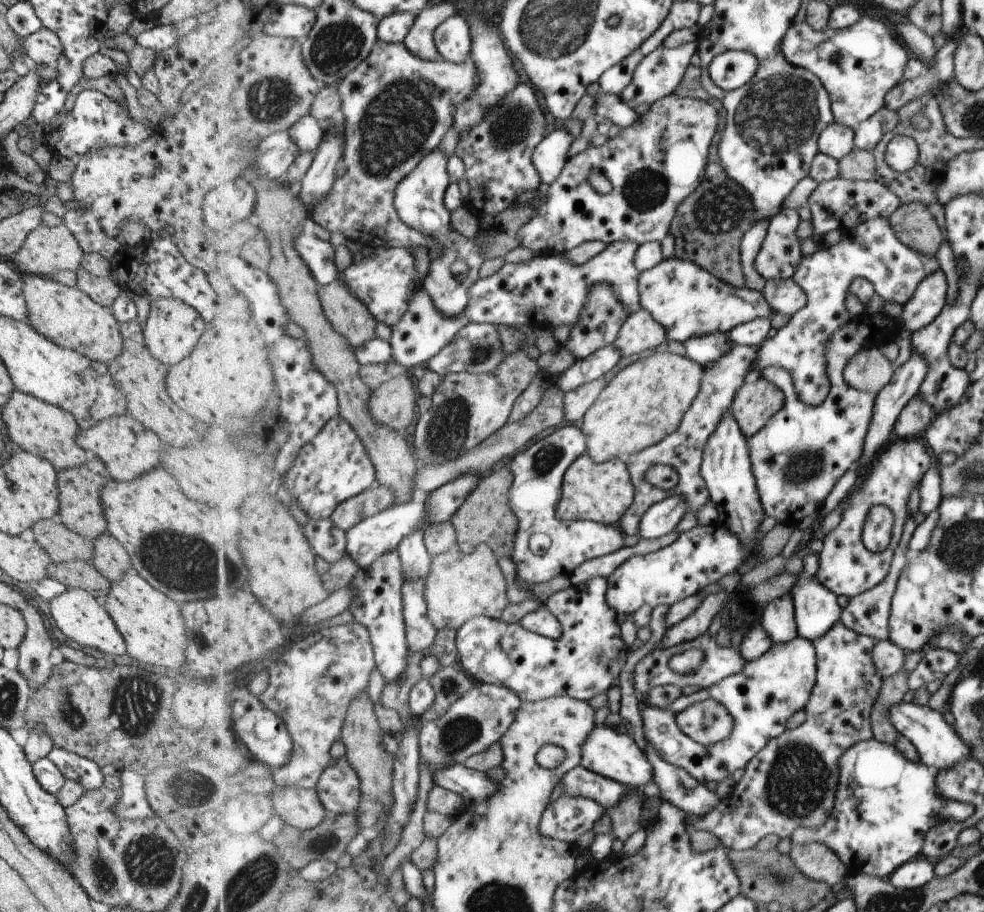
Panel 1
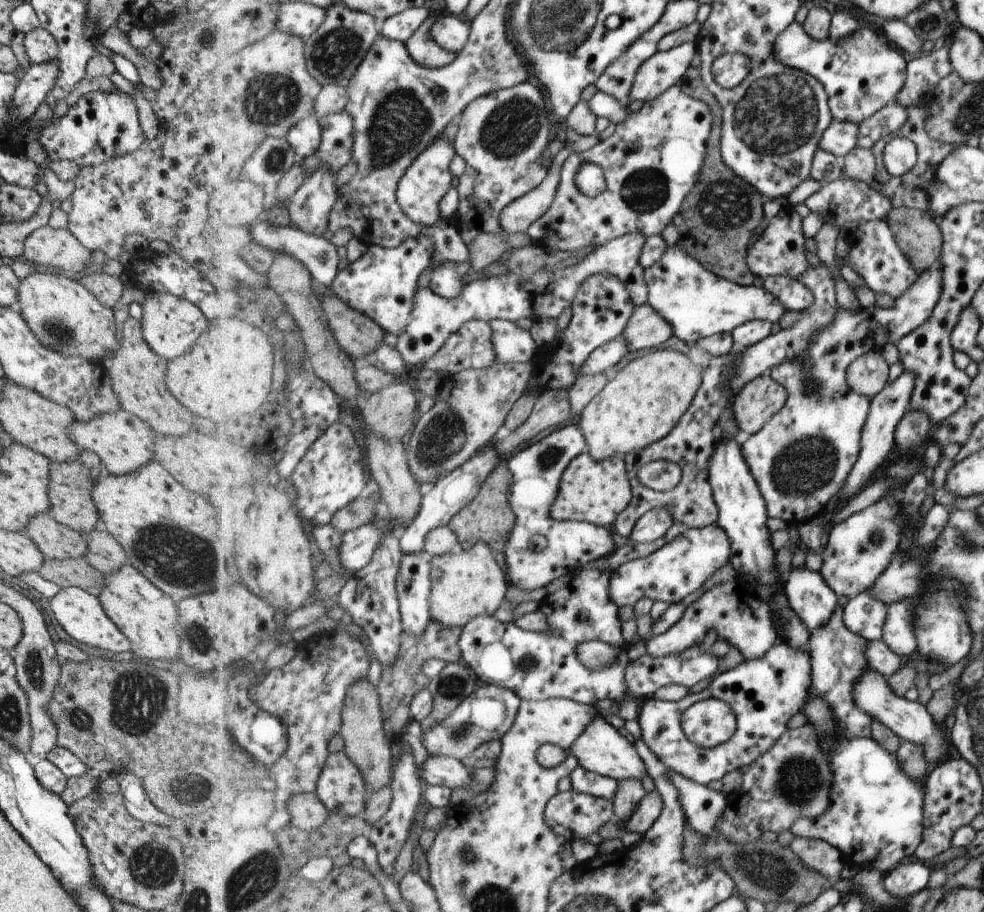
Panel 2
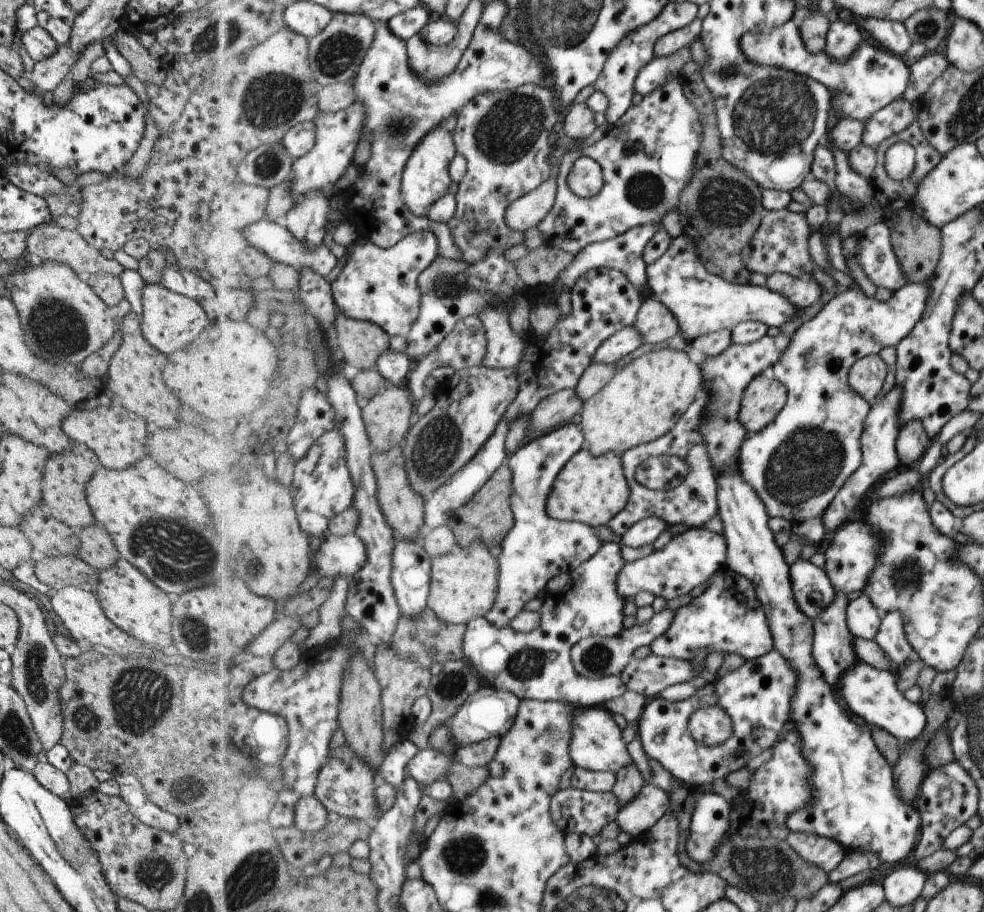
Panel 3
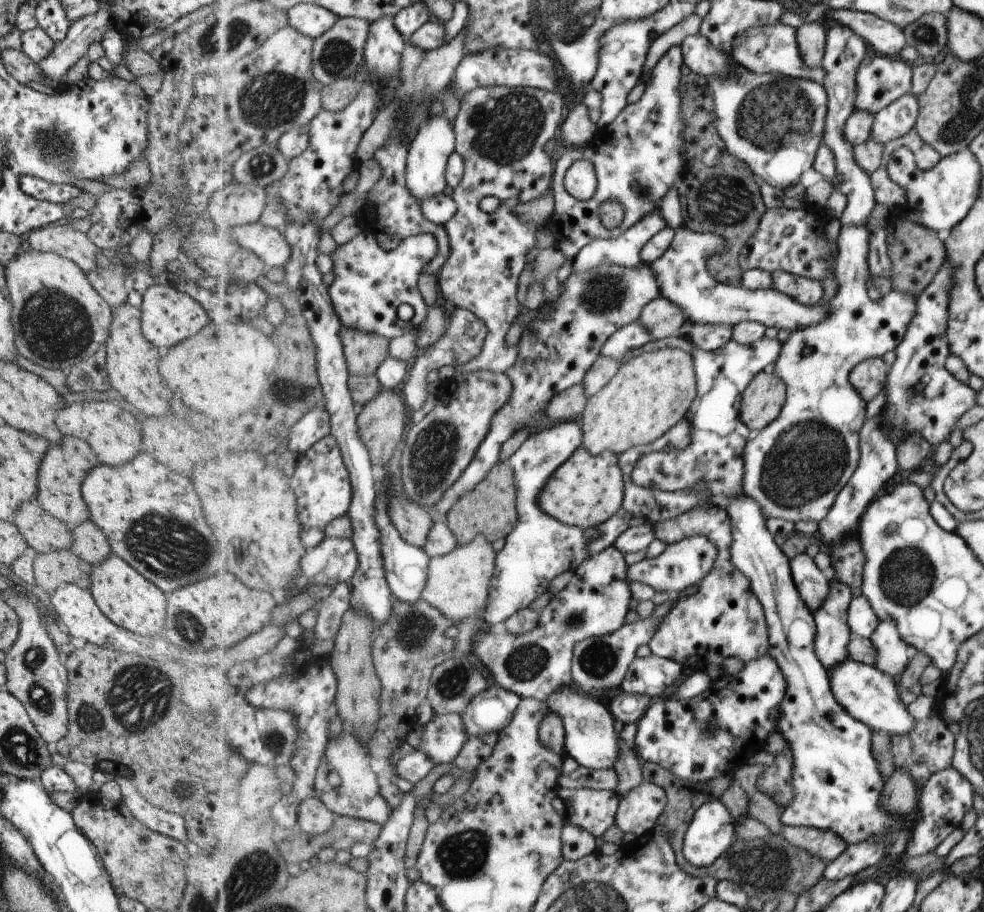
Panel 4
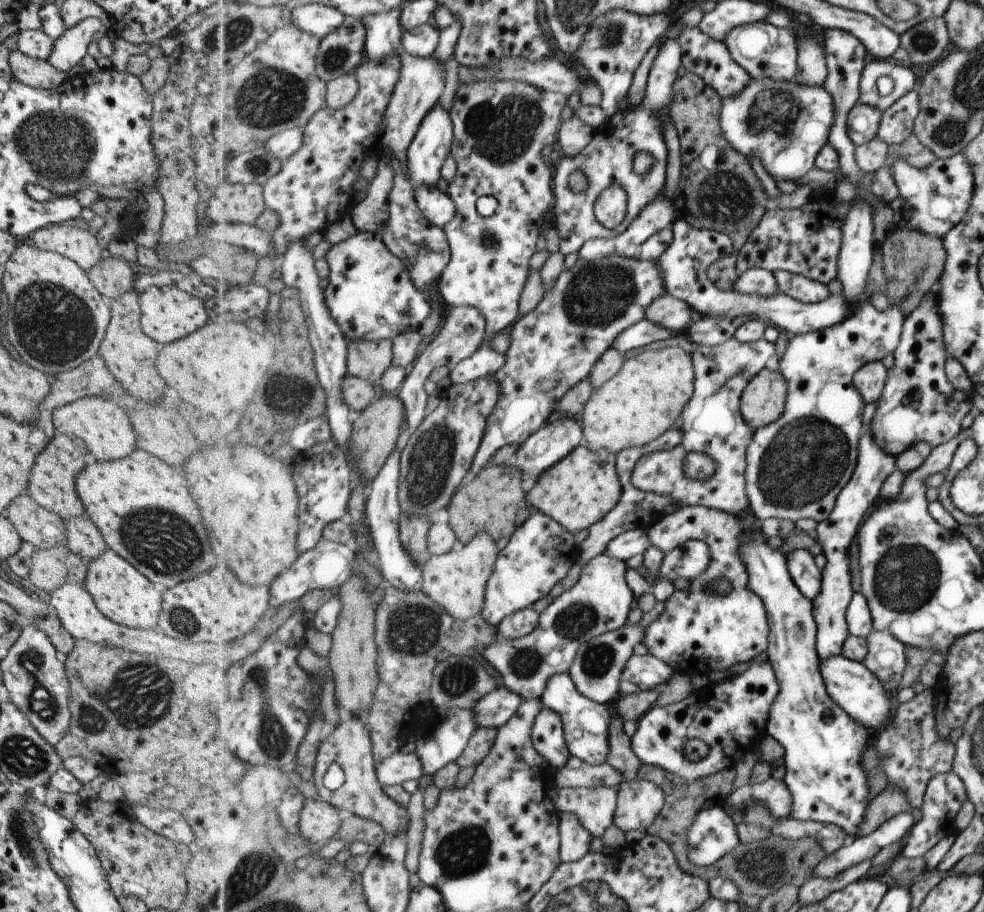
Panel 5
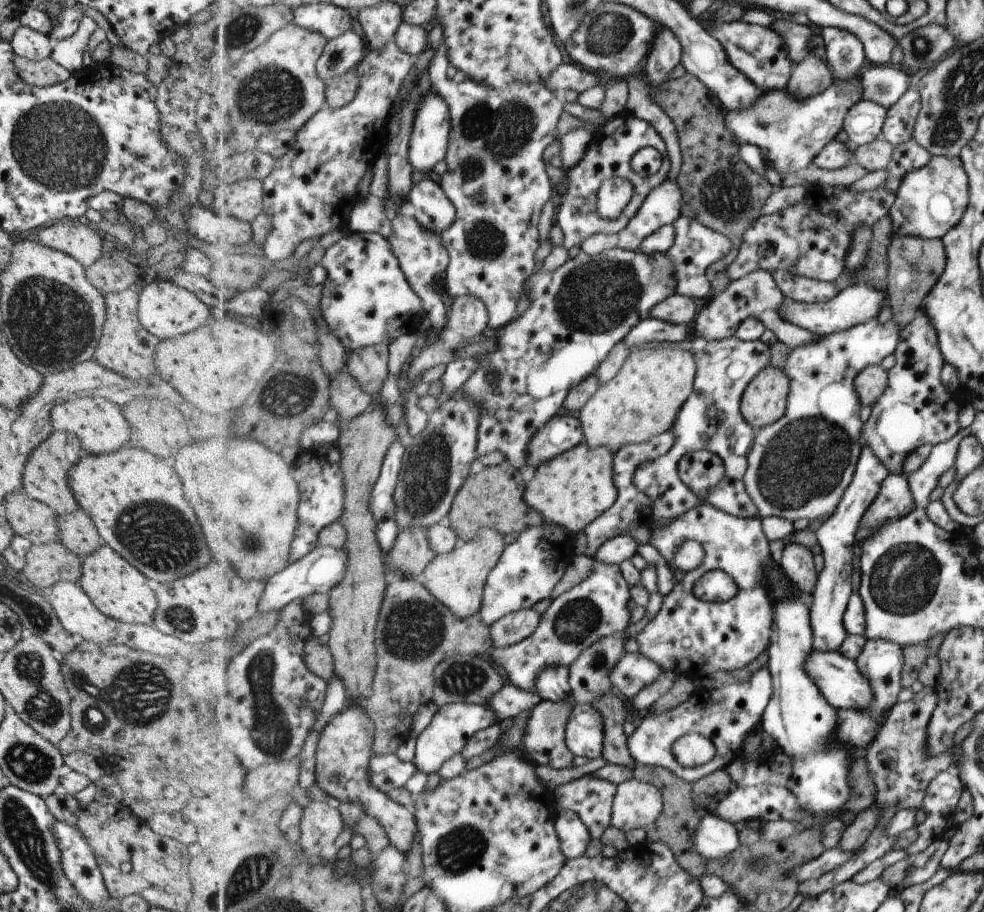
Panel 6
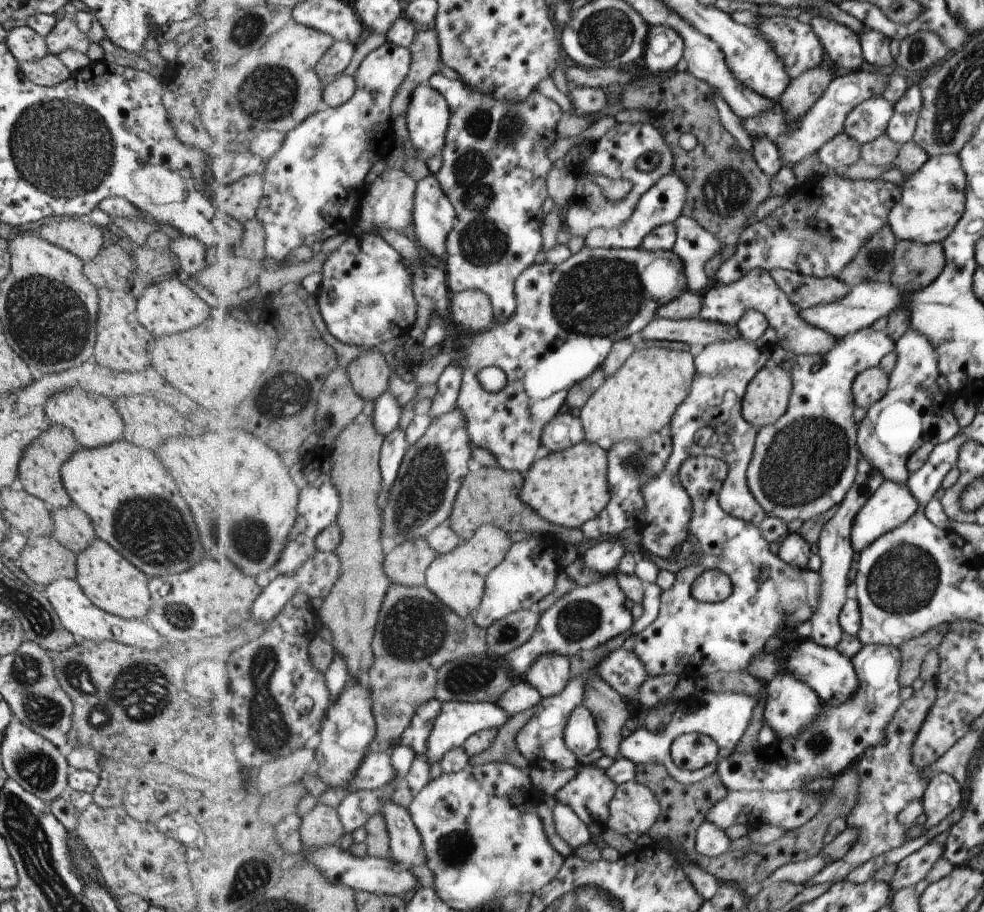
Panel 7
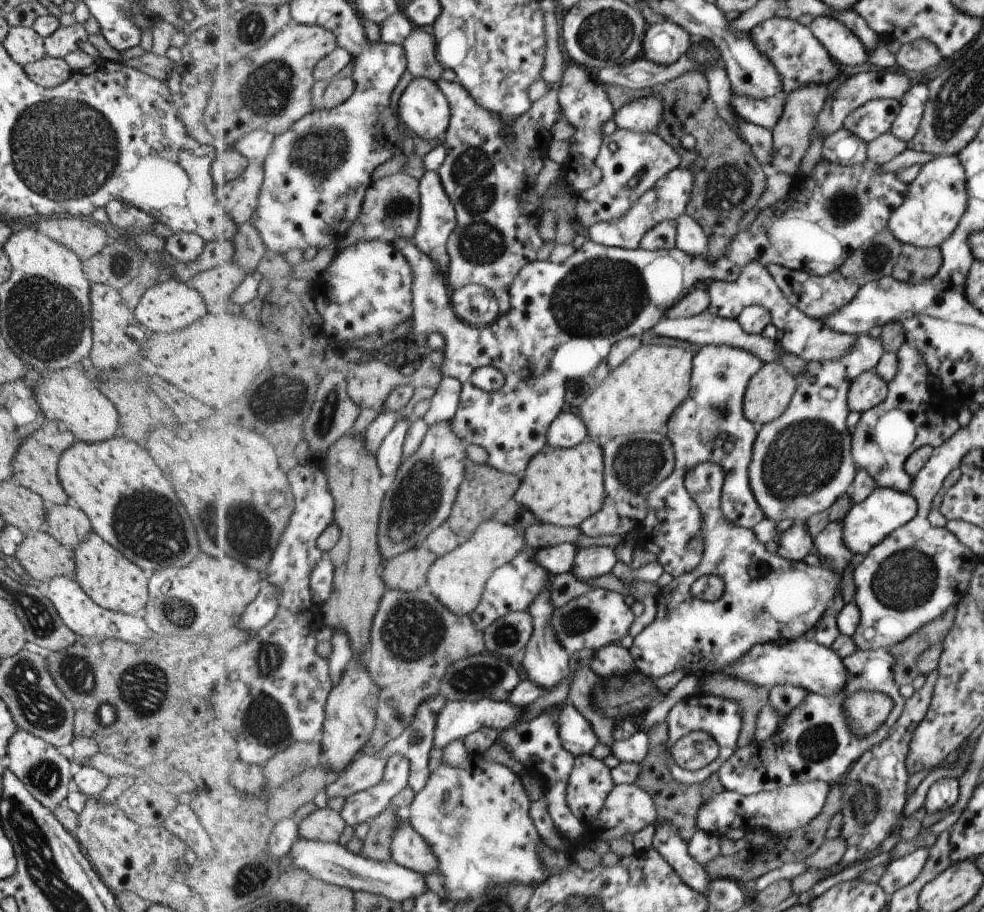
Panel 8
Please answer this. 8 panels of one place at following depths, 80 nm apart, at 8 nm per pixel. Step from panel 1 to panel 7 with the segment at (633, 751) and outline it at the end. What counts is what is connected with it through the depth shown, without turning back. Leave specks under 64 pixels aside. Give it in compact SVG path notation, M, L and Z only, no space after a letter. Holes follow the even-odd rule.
M541 656L541 660L537 660L528 672L527 681L539 690L543 699L551 699L563 694L570 672L571 664L567 656ZM582 705L573 710L564 732L565 743L578 758L587 756L600 747L600 734L600 725L595 714Z

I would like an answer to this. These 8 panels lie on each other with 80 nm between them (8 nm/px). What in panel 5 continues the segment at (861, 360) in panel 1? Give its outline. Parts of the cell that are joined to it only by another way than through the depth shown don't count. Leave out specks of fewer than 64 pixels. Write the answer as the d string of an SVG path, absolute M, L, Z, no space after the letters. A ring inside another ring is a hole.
M881 361L865 364L854 377L854 384L860 390L866 404L877 402L883 395L884 385L887 383L888 370Z

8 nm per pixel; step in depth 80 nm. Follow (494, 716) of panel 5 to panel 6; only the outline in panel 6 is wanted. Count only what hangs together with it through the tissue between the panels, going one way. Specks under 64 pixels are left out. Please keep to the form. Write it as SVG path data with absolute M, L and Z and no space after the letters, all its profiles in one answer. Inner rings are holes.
M507 685L501 688L489 702L487 706L493 708L493 712L497 714L500 722L506 718L515 718L521 712L527 710L533 711L540 703L542 698L539 693L529 692L529 690L521 690L514 685Z

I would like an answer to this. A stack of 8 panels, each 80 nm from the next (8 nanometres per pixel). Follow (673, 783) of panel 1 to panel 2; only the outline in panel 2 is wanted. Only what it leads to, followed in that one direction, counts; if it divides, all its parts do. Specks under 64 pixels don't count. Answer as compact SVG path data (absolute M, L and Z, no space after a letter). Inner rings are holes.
M668 770L671 781L678 789L680 804L686 813L687 822L703 837L709 837L716 833L717 824L725 815L729 807L731 796L723 792L715 792L705 785Z

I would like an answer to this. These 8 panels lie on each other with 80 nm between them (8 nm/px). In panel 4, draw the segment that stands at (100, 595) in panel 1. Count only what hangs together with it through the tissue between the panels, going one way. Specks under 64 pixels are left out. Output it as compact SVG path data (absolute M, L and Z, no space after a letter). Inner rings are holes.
M69 549L39 554L32 561L34 585L48 593L65 584L76 584L88 590L91 567L70 553Z

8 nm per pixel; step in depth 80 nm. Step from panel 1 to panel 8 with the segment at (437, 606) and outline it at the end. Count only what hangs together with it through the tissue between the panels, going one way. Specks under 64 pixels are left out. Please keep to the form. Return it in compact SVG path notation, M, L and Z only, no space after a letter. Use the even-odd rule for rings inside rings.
M486 521L477 528L471 539L461 542L460 546L446 556L439 557L427 574L427 589L451 612L457 616L472 615L484 598L489 578L502 565L515 560L515 556L525 548L524 530L511 524Z

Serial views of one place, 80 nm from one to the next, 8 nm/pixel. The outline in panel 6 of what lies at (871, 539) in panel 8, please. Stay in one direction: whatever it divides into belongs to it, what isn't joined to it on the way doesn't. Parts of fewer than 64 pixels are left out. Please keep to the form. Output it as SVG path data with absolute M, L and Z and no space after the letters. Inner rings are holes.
M902 473L888 474L888 477L881 484L880 495L877 496L874 504L869 506L865 518L859 524L857 532L857 542L861 547L863 542L867 540L867 536L871 536L871 532L875 528L879 528L881 524L899 518L903 514L907 514L911 510L911 496L909 494L906 476Z

